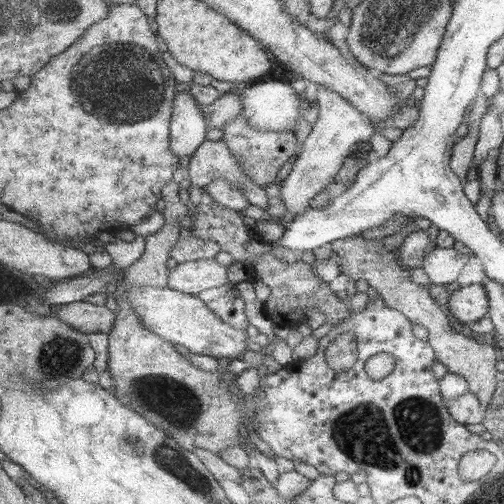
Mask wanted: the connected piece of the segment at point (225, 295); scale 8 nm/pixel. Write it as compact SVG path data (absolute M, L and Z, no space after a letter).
M228 283L221 288L211 288L198 294L202 301L229 326L247 332L249 320L245 314L245 300L235 285Z

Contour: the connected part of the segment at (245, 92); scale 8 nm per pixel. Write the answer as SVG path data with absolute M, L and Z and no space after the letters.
M287 82L254 83L239 86L245 119L262 130L295 130L301 109L307 104Z

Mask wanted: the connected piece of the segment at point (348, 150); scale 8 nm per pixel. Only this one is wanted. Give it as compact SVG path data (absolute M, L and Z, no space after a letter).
M318 86L318 95L314 103L319 109L318 120L313 124L312 131L300 148L299 156L295 158L297 164L293 174L285 178L280 187L279 197L292 217L305 213L310 208L311 199L325 189L325 186L335 182L335 176L339 174L345 158L353 154L357 144L369 142L371 136L378 133L371 125L370 118L361 114L347 98L343 98L337 92L331 92L325 86Z

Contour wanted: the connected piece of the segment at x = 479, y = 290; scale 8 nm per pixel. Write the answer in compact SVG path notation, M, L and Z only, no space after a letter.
M483 284L459 287L451 295L450 312L459 322L470 324L489 316L490 298Z

